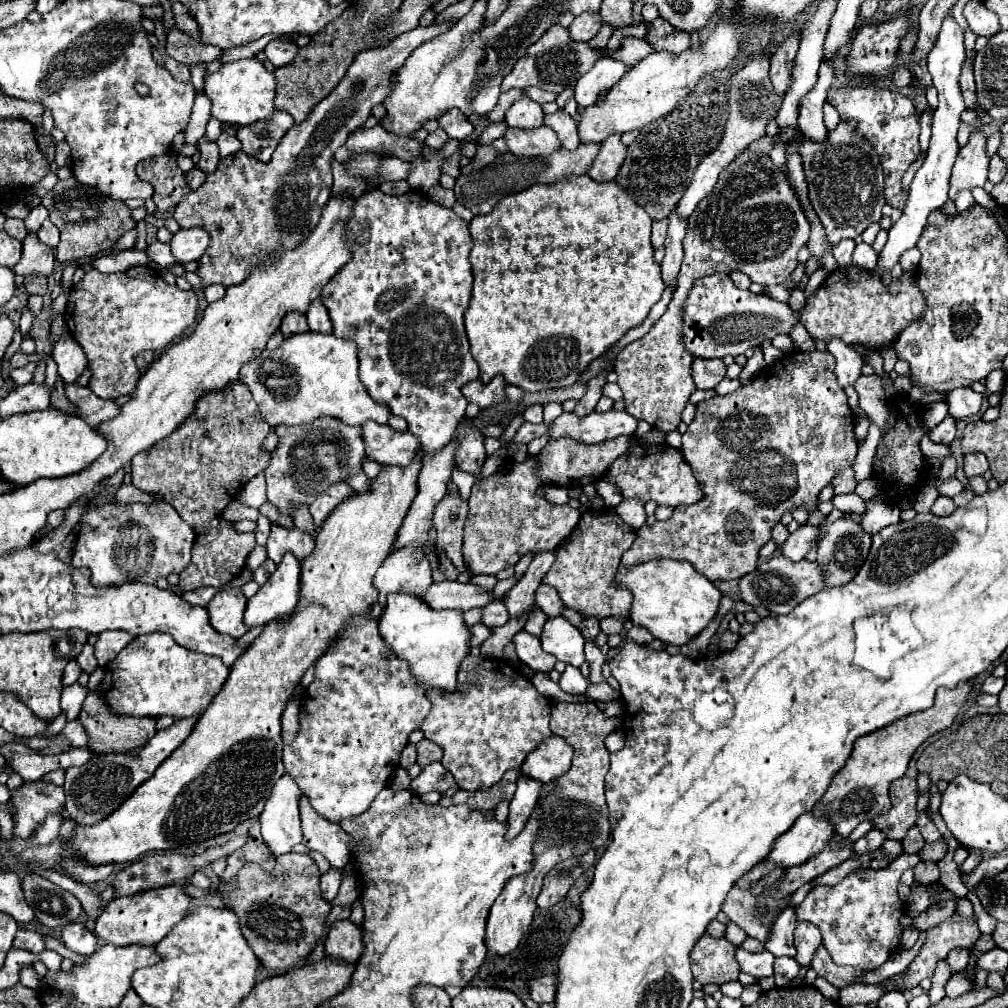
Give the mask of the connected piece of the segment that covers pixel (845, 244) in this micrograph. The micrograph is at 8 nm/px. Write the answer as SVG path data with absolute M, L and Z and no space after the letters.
M842 240L832 248L832 252L834 252L836 260L838 260L838 266L852 266L854 246L856 246L854 240Z

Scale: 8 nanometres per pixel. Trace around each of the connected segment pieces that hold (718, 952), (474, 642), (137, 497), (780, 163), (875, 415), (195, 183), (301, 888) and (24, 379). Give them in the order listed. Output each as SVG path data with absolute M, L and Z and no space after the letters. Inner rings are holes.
M702 936L690 954L692 974L700 984L724 984L738 980L740 968L734 962L736 946L726 938Z
M474 624L470 628L470 648L476 648L478 644L482 644L482 640L488 638L488 634L490 634L490 630L484 628L484 624Z
M122 484L116 494L114 494L114 502L116 504L134 504L134 502L156 502L158 498L152 498L152 494L140 494L140 490L136 490L132 484Z
M776 144L776 146L772 148L770 158L772 158L772 162L776 164L776 168L778 168L778 170L782 170L782 174L784 174L784 176L788 176L788 166L786 166L786 146Z
M876 374L861 375L854 384L858 396L860 396L860 410L880 428L884 430L888 420L888 400L884 396L880 377Z
M194 166L188 174L186 174L186 182L190 186L190 190L198 190L206 180L206 172L202 172L198 166Z
M282 854L276 860L274 870L268 874L258 864L246 864L236 878L222 882L218 894L226 908L238 916L242 936L254 950L260 964L268 970L286 972L304 960L326 932L326 918L332 904L326 902L318 888L320 870L308 854ZM294 912L296 916L290 916Z
M28 364L28 366L24 366L24 368L14 368L12 372L10 372L10 378L14 380L14 384L20 388L20 386L24 386L24 384L30 384L32 382L32 372L34 372L34 368L36 368L36 364Z

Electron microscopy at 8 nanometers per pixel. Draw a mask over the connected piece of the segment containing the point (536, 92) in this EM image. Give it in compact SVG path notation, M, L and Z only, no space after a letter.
M532 88L532 90L524 90L534 102L538 102L538 104L546 104L546 102L554 102L556 100L556 96L558 94L554 94L554 92L544 92L544 90L540 90L540 88Z

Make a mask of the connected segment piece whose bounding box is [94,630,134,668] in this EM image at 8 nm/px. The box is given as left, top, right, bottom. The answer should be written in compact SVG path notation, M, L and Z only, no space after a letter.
M108 630L108 632L102 632L98 634L98 640L94 644L94 650L96 650L96 660L98 660L98 666L106 666L110 664L116 654L132 640L134 636L128 634L126 630Z

